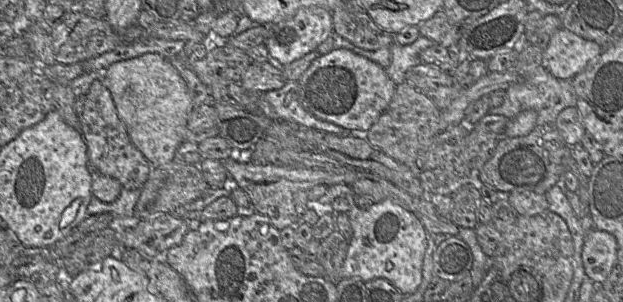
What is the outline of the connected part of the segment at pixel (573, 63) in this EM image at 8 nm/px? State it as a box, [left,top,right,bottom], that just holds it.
[542,27,602,79]

